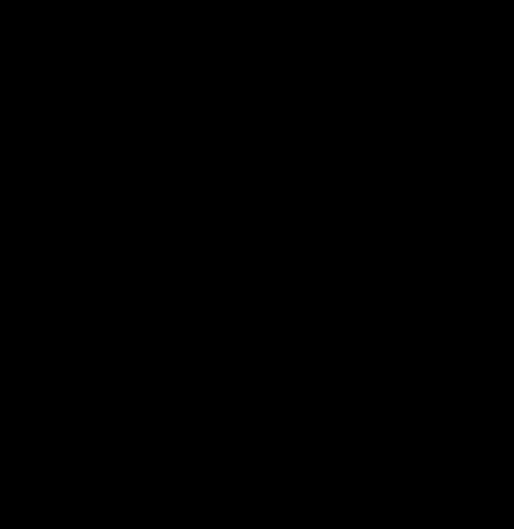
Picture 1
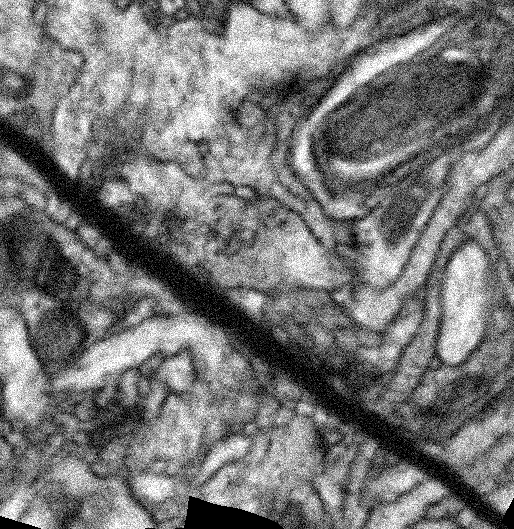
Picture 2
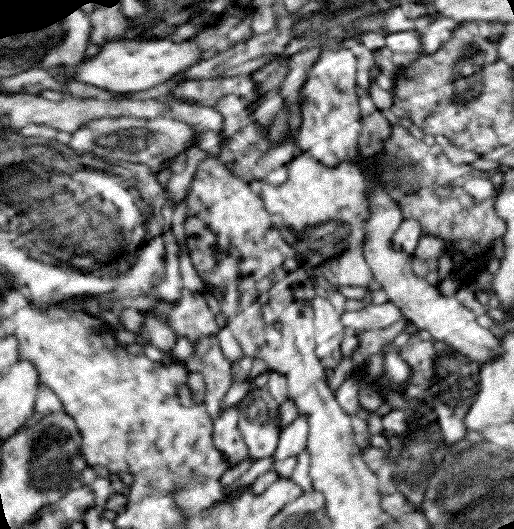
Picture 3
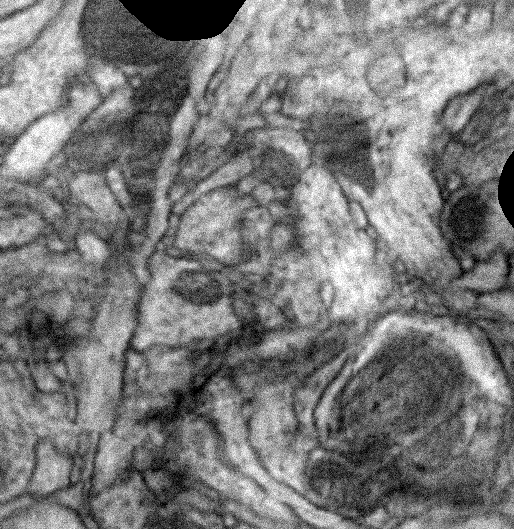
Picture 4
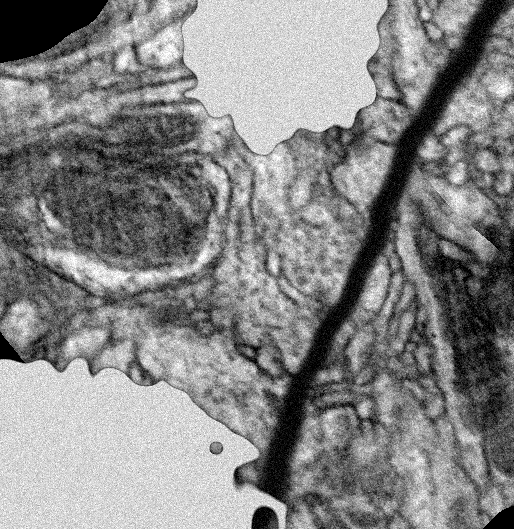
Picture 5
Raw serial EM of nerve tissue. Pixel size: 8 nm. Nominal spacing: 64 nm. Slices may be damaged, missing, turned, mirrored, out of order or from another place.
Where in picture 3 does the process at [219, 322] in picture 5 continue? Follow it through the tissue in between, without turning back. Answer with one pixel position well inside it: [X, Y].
[157, 331]

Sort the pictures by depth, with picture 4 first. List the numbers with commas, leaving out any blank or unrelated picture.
4, 5, 2, 3

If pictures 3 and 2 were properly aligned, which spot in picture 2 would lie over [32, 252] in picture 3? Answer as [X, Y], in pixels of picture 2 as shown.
[397, 67]

